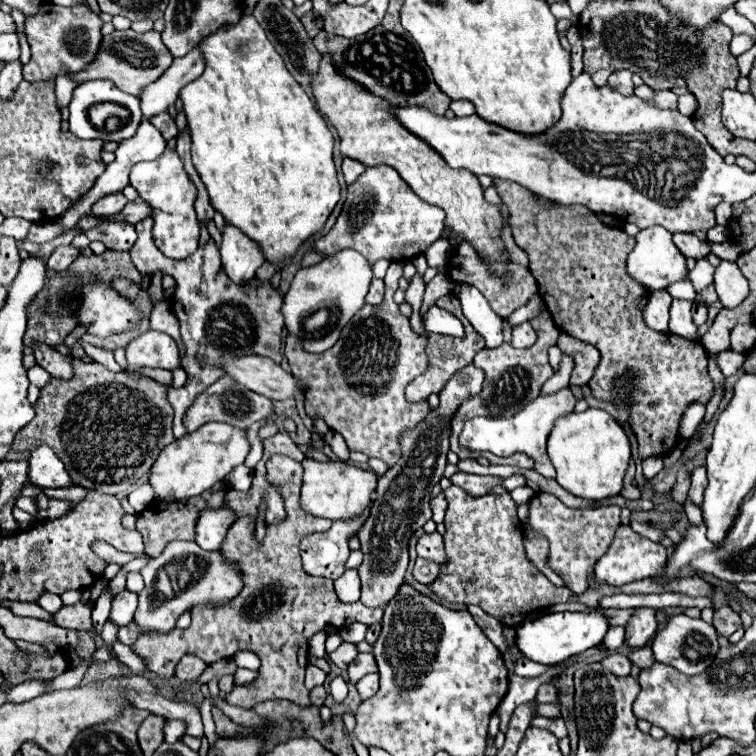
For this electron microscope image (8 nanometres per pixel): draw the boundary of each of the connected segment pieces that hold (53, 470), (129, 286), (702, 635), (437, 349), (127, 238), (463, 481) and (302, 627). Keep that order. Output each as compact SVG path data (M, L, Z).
M40 445L32 451L28 465L30 465L30 469L28 469L30 481L42 489L46 489L46 487L54 487L54 489L60 487L62 489L62 487L74 485L64 463L46 445Z
M114 279L112 287L116 287L116 291L120 291L120 295L124 295L124 299L128 299L128 301L134 301L134 297L140 291L140 287L136 287L136 283L132 283L128 279Z
M672 615L666 621L666 627L656 631L652 639L652 651L654 659L660 663L668 663L676 667L684 675L698 675L708 669L712 659L718 653L718 633L712 625L708 625L704 619L692 619L688 615Z
M464 319L464 331L466 335L462 339L454 339L454 337L446 337L446 335L436 335L430 333L428 335L428 345L426 345L426 355L428 355L428 371L424 371L424 375L416 377L408 387L406 387L406 399L408 401L420 401L420 399L428 399L430 393L440 393L440 389L444 387L444 383L462 367L466 367L468 363L472 363L474 355L484 349L484 337L480 333L474 331L474 327L468 323L468 319Z
M116 219L114 221L102 221L96 227L84 231L84 235L90 241L102 241L108 249L116 249L116 251L128 251L136 241L134 225L120 223Z
M454 473L450 479L454 485L458 485L460 489L468 491L472 497L480 497L486 495L492 487L502 485L502 477L492 477L492 475L468 475L468 473Z
M240 517L228 531L220 551L240 563L246 585L236 599L224 607L196 607L192 625L186 631L174 629L168 635L140 635L132 645L134 653L148 661L150 671L160 677L172 677L178 661L192 653L204 663L214 663L232 657L236 651L248 649L260 655L262 667L252 683L234 687L224 695L228 705L250 709L268 699L288 699L298 705L310 705L308 689L304 687L304 669L308 665L308 641L324 625L336 629L354 621L372 625L382 619L384 607L364 607L364 603L344 603L334 591L334 581L312 577L304 571L298 553L298 543L316 531L328 531L332 521L320 517L296 517L288 523L266 525L262 543L256 539L254 517Z

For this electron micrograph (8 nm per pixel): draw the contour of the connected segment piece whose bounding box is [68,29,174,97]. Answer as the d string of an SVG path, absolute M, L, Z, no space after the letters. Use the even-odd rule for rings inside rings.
M132 29L114 31L112 35L106 35L100 41L100 51L96 53L96 59L92 59L92 63L88 63L84 71L78 71L76 75L68 77L76 83L84 83L90 79L108 79L122 91L138 97L146 85L154 83L170 67L172 59L174 57L170 55L170 51L160 45L160 33L154 29L146 33L136 33Z

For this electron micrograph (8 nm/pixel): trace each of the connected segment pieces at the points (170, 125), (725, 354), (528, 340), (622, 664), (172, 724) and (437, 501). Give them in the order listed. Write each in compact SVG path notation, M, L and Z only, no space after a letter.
M160 113L160 115L156 115L154 119L150 119L152 121L152 125L162 133L162 137L168 141L168 139L172 139L172 137L176 137L176 123L174 123L174 119L170 117L170 113Z
M732 349L722 351L722 353L718 353L718 355L716 355L716 363L718 363L720 371L724 373L724 377L734 375L734 373L736 373L736 369L744 363L744 359L746 359L746 357L744 357L742 353L736 353L736 351L732 351Z
M522 323L522 325L512 327L512 341L510 341L512 347L526 349L526 347L532 347L534 341L536 341L536 333L530 323Z
M612 653L612 655L604 657L602 663L604 663L604 667L606 667L608 671L612 671L614 675L628 675L628 673L630 673L630 667L632 667L630 659L628 659L626 655L620 655L620 653Z
M168 719L166 725L164 725L164 739L168 743L174 743L182 735L184 735L184 723L182 721L174 721L174 719Z
M438 493L436 497L432 497L430 507L432 507L432 513L434 513L432 519L434 519L436 523L442 523L442 519L444 519L444 511L446 511L446 499L444 499L444 495Z

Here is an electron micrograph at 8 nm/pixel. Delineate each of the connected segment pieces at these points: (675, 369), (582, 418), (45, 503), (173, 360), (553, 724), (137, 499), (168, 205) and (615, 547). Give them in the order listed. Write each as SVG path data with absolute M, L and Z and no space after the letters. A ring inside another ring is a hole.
M492 179L492 181L498 195L508 205L514 241L530 257L530 271L538 281L538 293L544 299L556 327L580 341L596 345L602 353L600 365L588 383L594 397L596 397L596 381L612 381L616 375L622 375L626 371L638 375L636 379L638 389L636 393L632 393L632 413L630 413L630 423L638 439L638 457L646 459L670 453L670 449L676 445L680 415L694 401L708 403L708 399L712 397L714 383L708 377L708 353L700 341L684 339L672 333L658 333L646 327L642 319L642 309L648 301L648 291L626 273L626 257L634 249L636 239L626 235L626 231L620 227L604 225L598 219L598 215L584 205L560 205L544 201L538 199L534 193L530 193L526 187L520 187L518 183L506 179Z
M586 409L556 419L548 437L548 457L556 467L556 481L570 493L584 499L604 499L622 491L624 473L630 461L630 441L624 429L604 409Z
M40 493L40 495L38 495L38 507L40 507L38 519L40 519L40 521L42 521L42 519L44 519L44 521L52 521L52 519L68 513L68 509L72 507L72 503L58 501L58 499L48 499L48 497L44 497L44 495Z
M144 331L126 345L126 359L132 367L162 367L174 369L180 365L176 341L160 331Z
M537 716L530 722L530 726L548 729L554 733L558 739L562 739L568 735L565 721L562 717L553 719Z
M144 481L132 489L132 493L128 495L128 501L136 513L142 513L154 501L154 497L156 495L152 495L152 485L148 481Z
M166 149L164 155L150 163L136 163L130 173L130 185L140 193L140 197L152 205L154 219L154 243L170 259L184 259L192 255L200 241L200 227L194 213L196 187L188 179L180 157L176 151Z
M620 525L616 529L616 537L614 537L612 545L596 563L596 579L598 579L598 583L608 583L608 585L620 587L630 581L638 581L638 579L644 579L650 575L654 577L664 571L666 557L668 557L668 553L666 553L664 545L636 535L628 525Z

